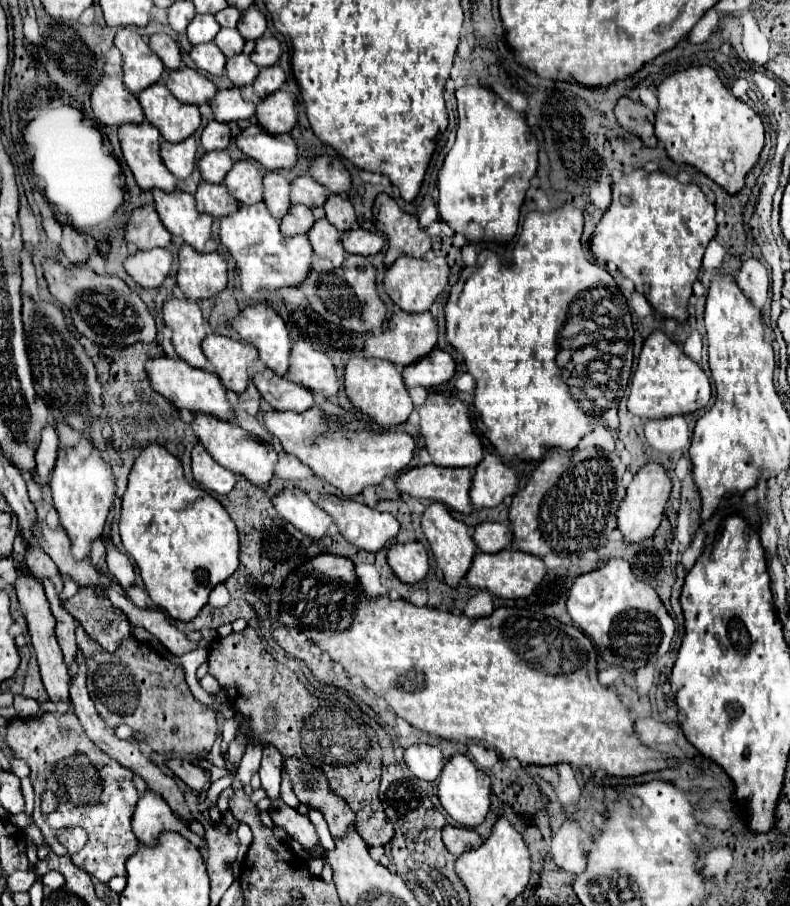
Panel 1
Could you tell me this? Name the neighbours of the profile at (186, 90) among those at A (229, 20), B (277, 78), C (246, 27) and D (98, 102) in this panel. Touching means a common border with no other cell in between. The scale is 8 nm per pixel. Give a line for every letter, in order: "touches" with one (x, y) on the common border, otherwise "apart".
A: apart
B: apart
C: apart
D: apart

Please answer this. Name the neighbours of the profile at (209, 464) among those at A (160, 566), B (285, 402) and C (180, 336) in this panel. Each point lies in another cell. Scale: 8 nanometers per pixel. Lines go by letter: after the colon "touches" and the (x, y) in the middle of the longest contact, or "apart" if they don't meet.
A: touches (205, 489)
B: apart
C: apart

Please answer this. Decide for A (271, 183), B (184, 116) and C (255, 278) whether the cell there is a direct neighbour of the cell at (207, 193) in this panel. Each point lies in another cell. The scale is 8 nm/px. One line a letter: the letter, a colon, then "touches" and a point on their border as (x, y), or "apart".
A: apart
B: apart
C: touches (231, 214)

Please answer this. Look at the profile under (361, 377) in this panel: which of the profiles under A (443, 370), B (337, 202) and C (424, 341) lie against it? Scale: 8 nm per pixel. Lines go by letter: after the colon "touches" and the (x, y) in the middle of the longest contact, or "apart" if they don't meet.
A: touches (403, 380)
B: apart
C: touches (383, 359)

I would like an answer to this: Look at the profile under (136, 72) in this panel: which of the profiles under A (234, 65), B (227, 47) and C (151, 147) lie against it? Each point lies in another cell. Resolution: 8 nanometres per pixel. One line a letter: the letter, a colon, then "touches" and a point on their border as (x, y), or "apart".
A: apart
B: apart
C: apart

